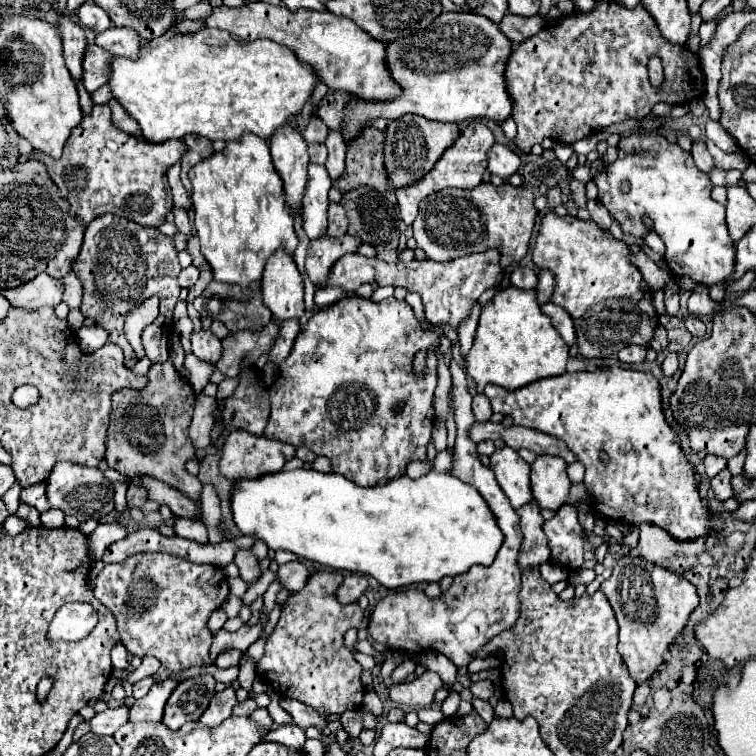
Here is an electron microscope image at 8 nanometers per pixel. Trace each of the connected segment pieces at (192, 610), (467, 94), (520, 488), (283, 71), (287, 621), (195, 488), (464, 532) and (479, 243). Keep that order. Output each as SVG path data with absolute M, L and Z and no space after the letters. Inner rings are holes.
M143 552L129 556L119 564L109 564L97 576L97 590L95 596L113 612L117 618L117 628L121 634L121 642L133 656L153 656L157 658L167 670L179 674L189 666L203 666L209 664L209 646L211 646L211 632L207 628L209 614L223 604L227 598L227 576L219 566L211 564L193 564L183 558L165 554L165 552Z
M443 12L427 30L409 36L409 38L399 38L389 42L387 48L387 64L391 68L391 74L395 80L403 86L401 98L395 98L393 102L351 102L347 106L347 116L345 116L345 128L343 128L343 138L349 142L353 140L359 130L365 126L367 120L371 118L387 118L395 120L403 114L419 114L429 120L437 122L463 122L469 118L491 118L495 122L503 122L511 118L513 114L513 98L507 96L507 86L505 86L505 66L507 58L511 56L513 46L511 40L499 30L495 22L489 18L477 16L477 14L457 14L457 12Z
M505 446L495 450L491 456L491 470L495 472L501 490L515 510L527 502L533 502L529 464L513 448Z
M203 28L195 34L177 34L167 30L167 34L143 44L139 58L131 60L115 56L111 68L109 86L113 90L113 98L117 98L139 122L147 142L183 139L187 134L227 142L239 140L245 130L251 130L251 134L267 140L277 128L291 124L301 114L317 84L321 84L315 68L299 62L297 54L285 46L271 40L237 44L237 40L233 40L225 30L217 28Z
M317 572L309 578L307 586L287 598L281 610L281 618L275 624L275 630L267 638L265 654L257 662L257 674L267 684L277 684L279 694L287 698L295 698L303 704L315 706L315 708L327 708L327 714L341 714L349 706L361 706L365 696L365 686L361 682L361 664L353 658L353 654L345 648L343 636L349 628L355 628L363 622L363 608L353 604L339 604L335 598L335 590L343 584L343 576L339 572Z
M167 360L163 364L151 364L147 372L147 386L143 390L123 388L117 390L111 400L113 410L105 454L107 464L127 478L135 478L139 474L153 476L177 488L183 496L191 498L199 506L203 484L197 476L191 476L185 470L185 462L195 456L195 446L189 438L189 424L197 400L193 386L179 376L173 362Z
M307 468L263 474L259 478L245 478L233 484L231 512L241 534L253 534L273 552L289 550L299 558L313 560L335 570L373 576L379 584L391 590L419 582L439 582L443 576L467 572L473 564L489 566L503 542L495 516L481 494L449 472L441 474L435 470L417 480L401 476L373 488L357 486L335 472L325 474Z
M483 182L471 190L445 188L419 204L419 214L413 222L413 238L417 246L425 250L427 258L437 262L495 248L501 252L501 266L509 268L527 254L535 218L537 208L533 206L533 192L515 188L509 182L499 188L491 182Z

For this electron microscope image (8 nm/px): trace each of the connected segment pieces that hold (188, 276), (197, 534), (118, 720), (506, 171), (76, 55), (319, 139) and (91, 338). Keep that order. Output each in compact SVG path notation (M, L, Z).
M189 266L189 268L183 268L181 274L179 274L179 286L183 288L191 288L199 278L199 270L195 266Z
M176 517L174 530L176 535L201 544L208 543L208 532L201 521Z
M127 706L109 708L107 712L99 712L91 720L87 720L91 732L95 734L115 734L119 726L123 726L125 722L127 722Z
M495 144L487 152L487 156L489 156L489 172L503 180L509 180L521 166L521 158L503 144Z
M63 16L59 20L59 28L61 28L61 38L63 38L63 54L65 54L65 64L75 80L75 84L79 84L83 78L83 50L87 48L87 40L85 40L85 32L79 24L71 22L67 16Z
M311 118L311 122L309 122L309 126L307 126L303 138L305 138L307 144L324 143L327 134L329 134L329 128L327 128L321 120Z
M83 326L77 330L77 344L85 354L99 350L107 342L107 332L101 326Z

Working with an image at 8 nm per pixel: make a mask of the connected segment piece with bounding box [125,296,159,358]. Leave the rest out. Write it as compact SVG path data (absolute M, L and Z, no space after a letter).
M151 296L149 300L145 300L139 308L131 310L127 320L125 320L125 336L129 340L129 344L133 346L137 358L143 358L143 344L141 344L141 332L147 324L151 324L159 314L159 298Z

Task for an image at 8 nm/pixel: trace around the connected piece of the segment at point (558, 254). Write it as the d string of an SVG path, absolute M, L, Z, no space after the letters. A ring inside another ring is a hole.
M547 212L541 220L541 228L533 248L533 262L539 268L549 268L555 274L557 288L551 296L551 302L565 308L573 316L577 346L581 356L585 358L607 358L631 344L643 348L649 348L651 344L659 320L655 320L657 312L653 308L651 288L645 284L639 268L631 264L631 256L633 252L623 240L615 240L611 232L599 228L593 220L581 220L577 216L557 216L555 212Z

